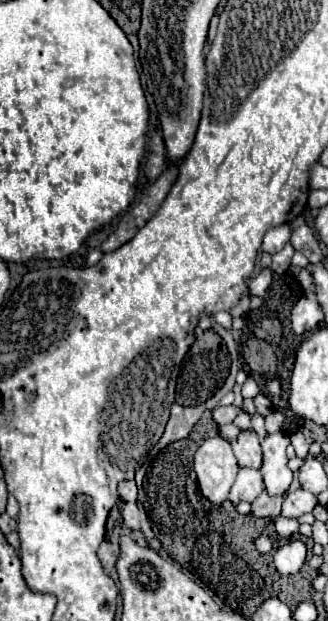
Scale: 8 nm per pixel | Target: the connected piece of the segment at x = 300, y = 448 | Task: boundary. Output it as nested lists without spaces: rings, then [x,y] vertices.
[[[298,431],[290,435],[290,443],[294,447],[297,457],[305,459],[308,456],[309,445],[302,432]]]

